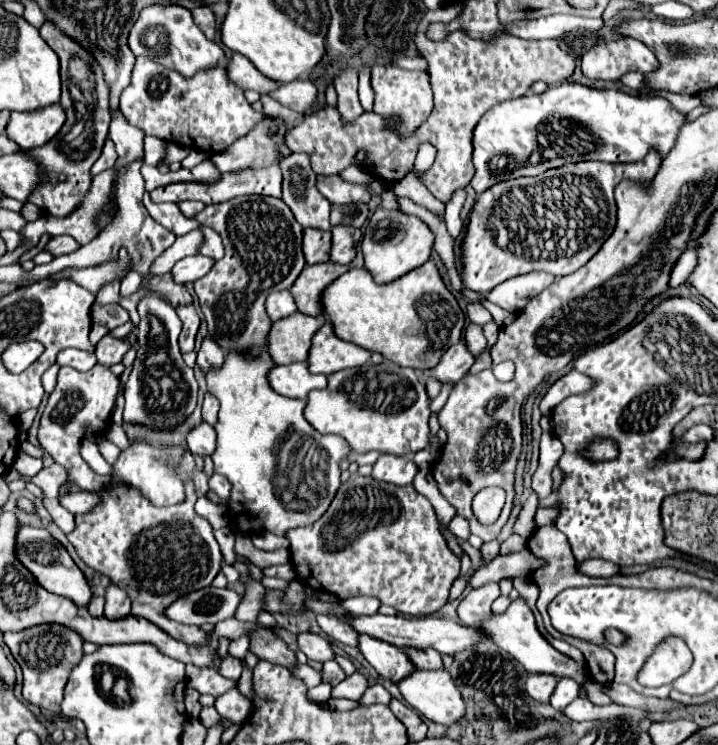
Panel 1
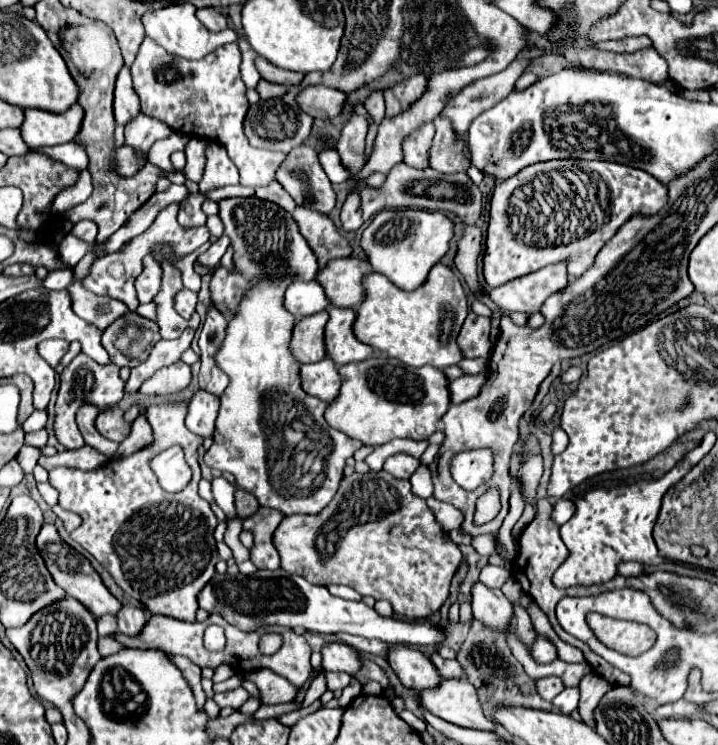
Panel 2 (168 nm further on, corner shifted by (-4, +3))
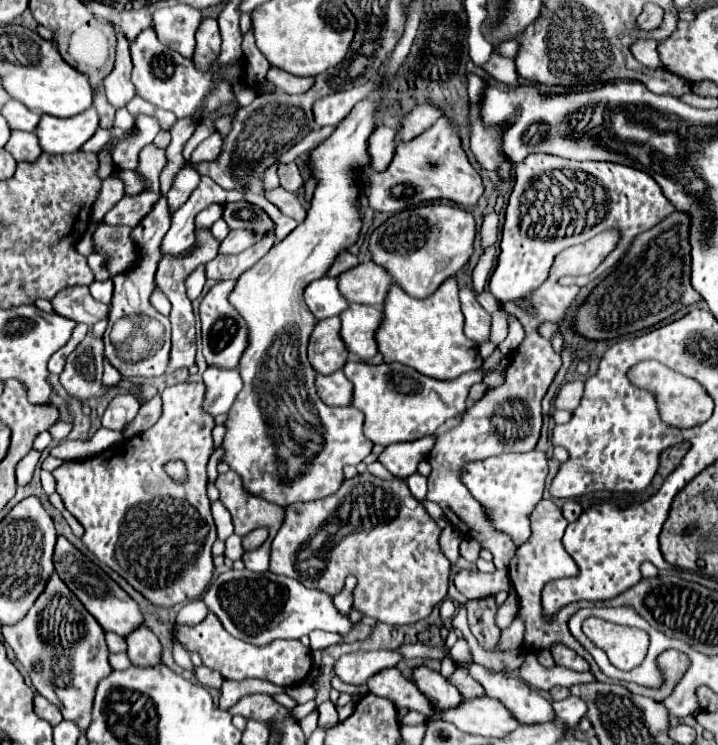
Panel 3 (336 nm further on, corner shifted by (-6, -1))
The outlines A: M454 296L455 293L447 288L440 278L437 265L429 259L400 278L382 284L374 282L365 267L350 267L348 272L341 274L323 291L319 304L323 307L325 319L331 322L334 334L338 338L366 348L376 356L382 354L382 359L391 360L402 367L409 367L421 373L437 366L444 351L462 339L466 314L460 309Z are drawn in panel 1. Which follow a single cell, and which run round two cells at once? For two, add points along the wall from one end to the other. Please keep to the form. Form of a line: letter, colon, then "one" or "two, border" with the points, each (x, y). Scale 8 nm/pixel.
A: one

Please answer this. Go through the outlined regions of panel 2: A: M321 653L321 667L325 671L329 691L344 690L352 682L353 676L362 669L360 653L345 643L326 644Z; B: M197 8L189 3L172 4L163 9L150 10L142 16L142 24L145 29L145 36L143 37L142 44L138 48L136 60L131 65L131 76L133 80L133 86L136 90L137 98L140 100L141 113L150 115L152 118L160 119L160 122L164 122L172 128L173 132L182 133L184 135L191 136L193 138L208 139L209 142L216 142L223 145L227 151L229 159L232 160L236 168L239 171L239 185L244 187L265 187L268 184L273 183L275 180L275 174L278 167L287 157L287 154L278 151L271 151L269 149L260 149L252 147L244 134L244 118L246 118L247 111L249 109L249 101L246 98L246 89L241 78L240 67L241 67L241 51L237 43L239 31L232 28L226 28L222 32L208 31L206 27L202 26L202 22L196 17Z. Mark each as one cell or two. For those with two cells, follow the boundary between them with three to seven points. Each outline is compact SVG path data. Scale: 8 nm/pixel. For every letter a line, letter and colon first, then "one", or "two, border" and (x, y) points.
A: two, border (325, 672), (342, 671), (353, 675)
B: two, border (145, 36), (155, 40), (170, 54), (189, 59), (201, 58), (226, 42), (236, 42)

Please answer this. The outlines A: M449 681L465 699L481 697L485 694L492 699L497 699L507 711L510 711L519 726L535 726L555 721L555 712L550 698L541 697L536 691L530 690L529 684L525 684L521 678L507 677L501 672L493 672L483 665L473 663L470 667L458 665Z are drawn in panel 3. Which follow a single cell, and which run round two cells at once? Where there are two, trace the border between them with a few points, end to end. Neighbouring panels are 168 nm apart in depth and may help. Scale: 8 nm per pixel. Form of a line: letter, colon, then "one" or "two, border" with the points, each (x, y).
A: two, border (468, 667), (469, 672), (485, 693)

